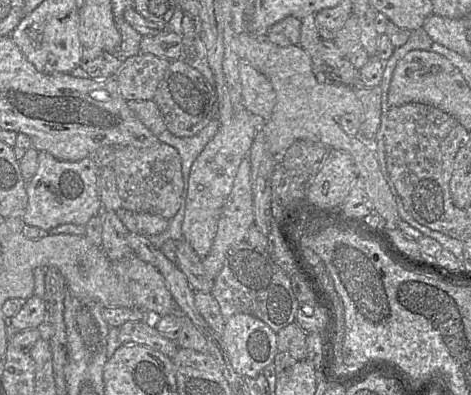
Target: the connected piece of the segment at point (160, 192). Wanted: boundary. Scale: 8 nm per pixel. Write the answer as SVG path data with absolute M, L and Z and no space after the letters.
M158 141L148 148L117 148L113 169L121 208L133 213L158 215L166 220L177 214L181 205L184 179L181 157L174 147Z

